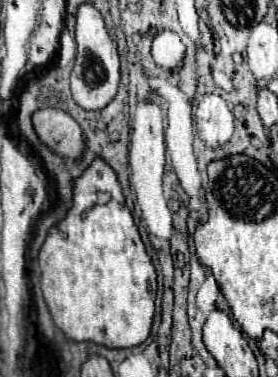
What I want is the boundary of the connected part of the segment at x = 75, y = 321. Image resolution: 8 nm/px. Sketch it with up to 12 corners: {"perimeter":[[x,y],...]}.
{"perimeter":[[102,160],[48,230],[42,292],[70,340],[142,344],[156,272]]}

